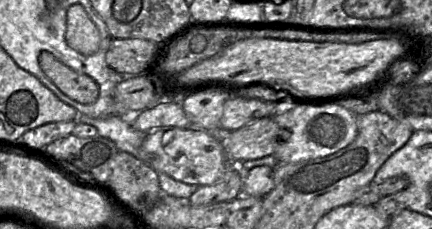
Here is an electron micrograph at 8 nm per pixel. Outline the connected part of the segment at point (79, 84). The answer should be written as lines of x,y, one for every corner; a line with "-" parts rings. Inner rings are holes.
50,52
39,54
39,65
55,86
70,98
81,103
91,103
96,99
98,88
94,80
69,68

